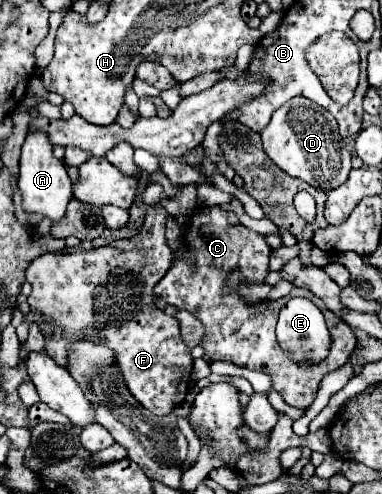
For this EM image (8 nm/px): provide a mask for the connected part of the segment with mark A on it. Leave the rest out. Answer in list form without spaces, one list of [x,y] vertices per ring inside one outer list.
[[[33,131],[27,135],[21,151],[21,175],[19,189],[23,193],[23,209],[29,213],[43,213],[51,221],[59,221],[65,215],[67,203],[71,201],[73,183],[65,171],[65,165],[53,155],[51,141],[43,131]]]

